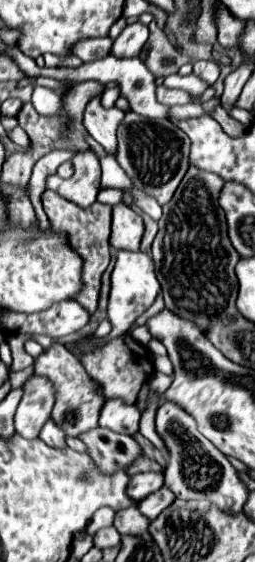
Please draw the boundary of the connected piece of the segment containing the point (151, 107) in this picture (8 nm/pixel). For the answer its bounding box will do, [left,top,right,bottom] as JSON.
[41,55,169,119]

